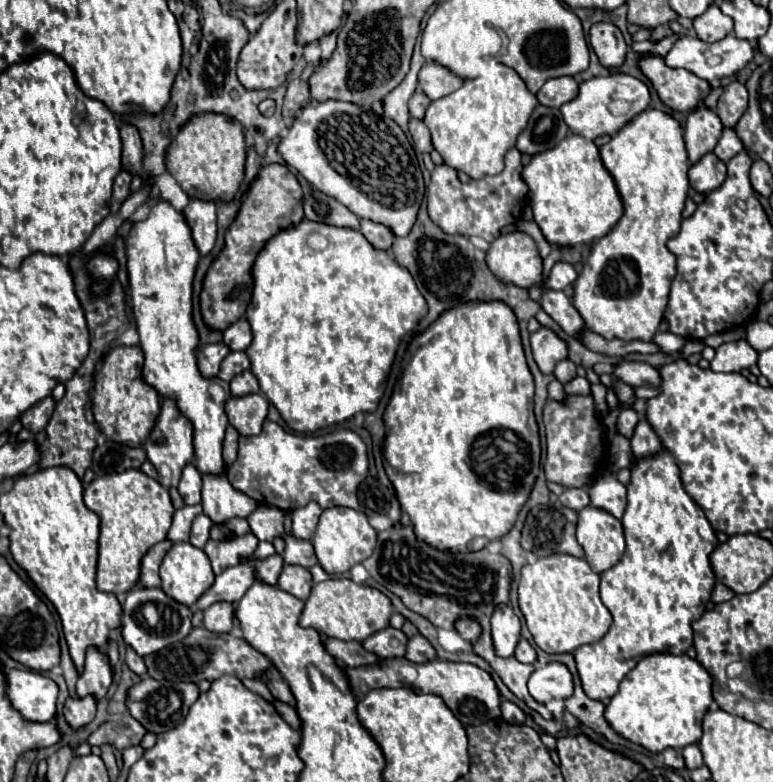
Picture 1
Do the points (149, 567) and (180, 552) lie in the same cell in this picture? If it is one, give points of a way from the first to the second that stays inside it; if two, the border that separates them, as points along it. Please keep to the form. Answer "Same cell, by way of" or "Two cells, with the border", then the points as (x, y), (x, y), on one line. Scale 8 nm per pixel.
Two cells, with the border (161, 588), (162, 581), (159, 569), (172, 543)

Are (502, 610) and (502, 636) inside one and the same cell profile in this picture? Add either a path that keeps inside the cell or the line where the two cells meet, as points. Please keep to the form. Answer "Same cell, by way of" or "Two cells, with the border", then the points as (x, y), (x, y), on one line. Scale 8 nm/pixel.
Same cell, by way of (498, 623)

